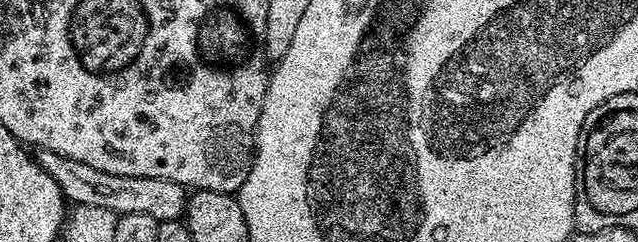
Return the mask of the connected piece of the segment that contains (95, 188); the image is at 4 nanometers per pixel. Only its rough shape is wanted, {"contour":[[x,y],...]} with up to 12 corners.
{"contour":[[40,150],[35,160],[72,206],[160,221],[184,216],[173,179],[111,175]]}

